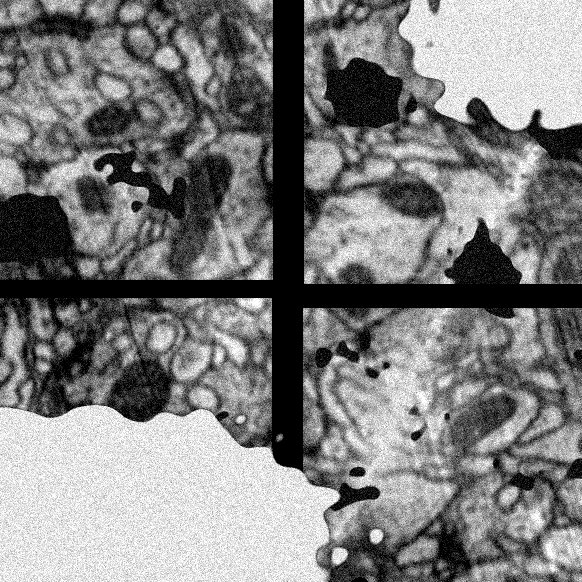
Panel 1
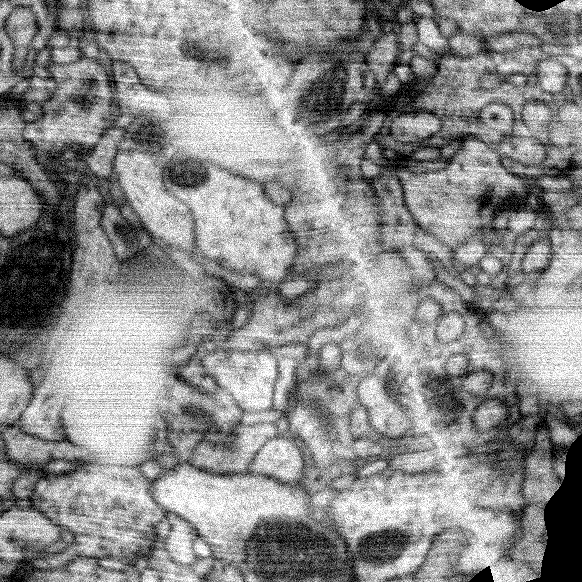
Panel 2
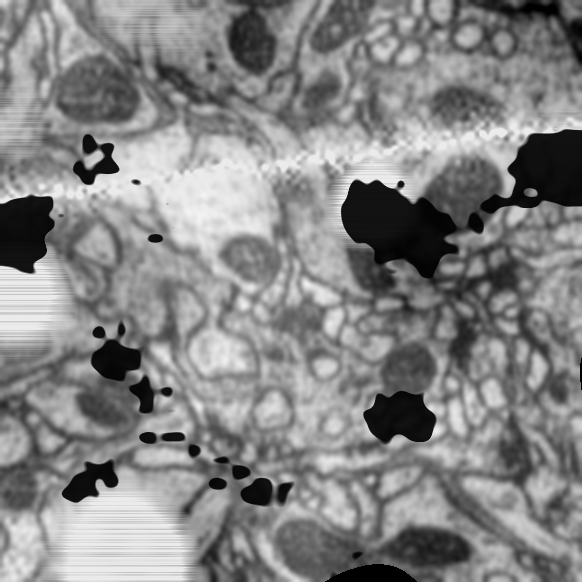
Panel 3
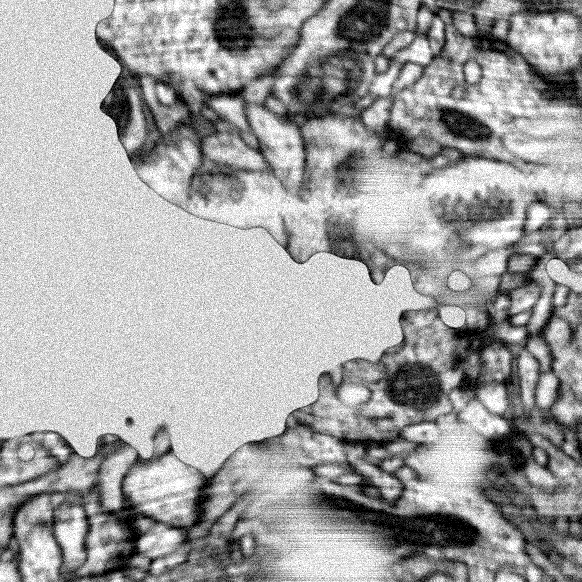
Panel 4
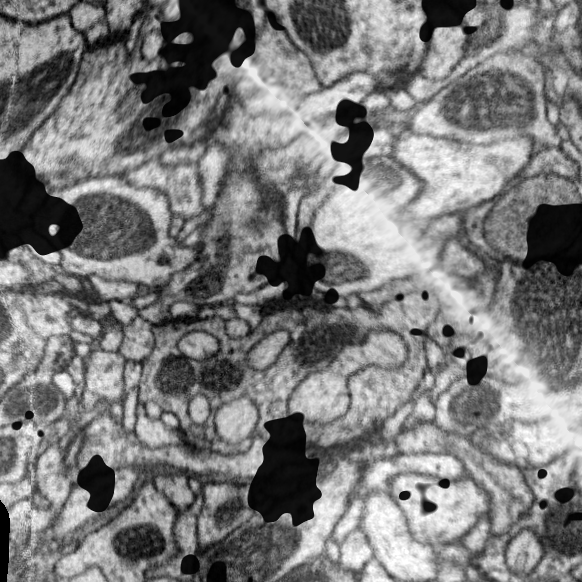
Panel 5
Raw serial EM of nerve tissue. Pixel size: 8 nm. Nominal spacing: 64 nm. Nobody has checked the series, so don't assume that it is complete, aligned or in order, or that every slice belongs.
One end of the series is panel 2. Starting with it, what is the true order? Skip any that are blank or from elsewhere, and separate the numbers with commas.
2, 1, 4, 3, 5

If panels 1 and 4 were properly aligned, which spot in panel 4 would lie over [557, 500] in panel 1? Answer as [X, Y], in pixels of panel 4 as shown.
[16, 528]

